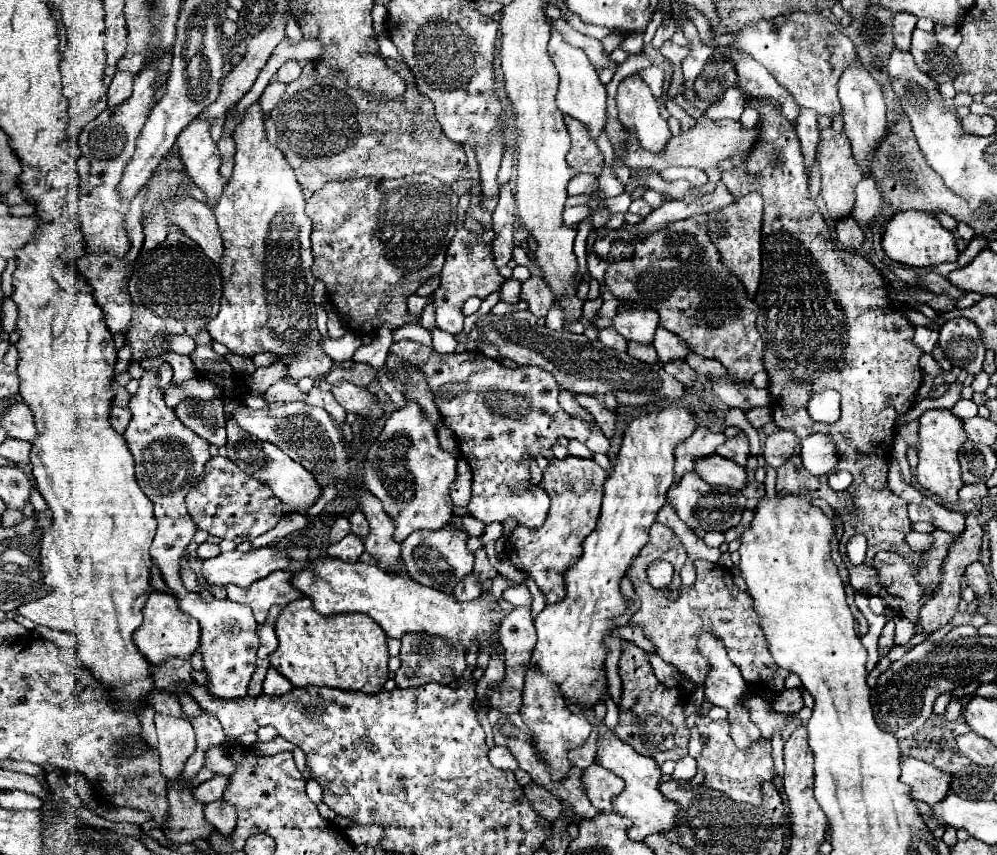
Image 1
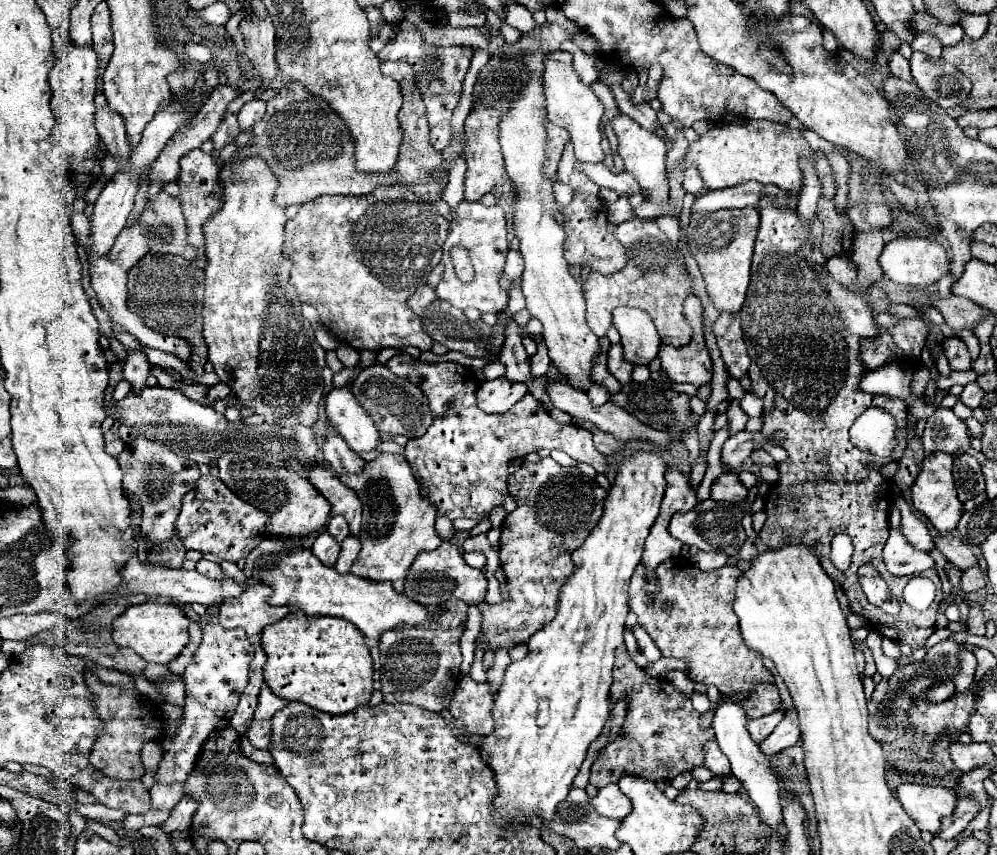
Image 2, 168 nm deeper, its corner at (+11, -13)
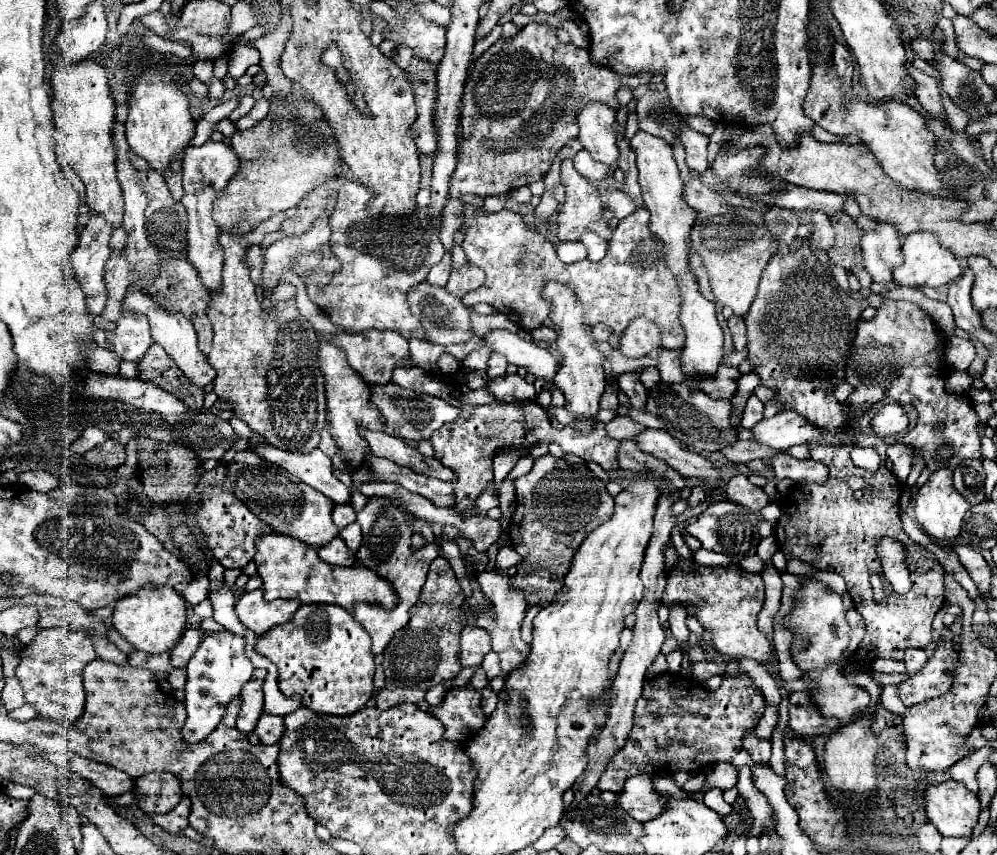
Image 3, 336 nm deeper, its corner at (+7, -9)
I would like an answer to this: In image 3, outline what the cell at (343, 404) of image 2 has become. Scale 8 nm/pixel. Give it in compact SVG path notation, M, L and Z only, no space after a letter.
M367 428L361 430L361 436L367 440L369 450L375 456L387 458L387 460L391 460L399 466L407 466L407 468L411 468L419 474L433 476L433 478L439 478L439 480L445 480L445 482L455 478L455 474L447 466L439 464L439 460L425 458L421 452L417 452L407 442L403 442L395 436L387 436L385 432L369 432Z

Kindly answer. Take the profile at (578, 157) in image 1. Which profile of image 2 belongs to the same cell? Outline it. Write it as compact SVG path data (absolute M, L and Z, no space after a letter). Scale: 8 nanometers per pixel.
M567 144L563 150L557 180L563 184L569 184L573 188L573 200L571 200L571 204L567 204L563 208L563 216L565 216L563 230L567 232L567 248L565 248L567 262L579 262L579 264L589 262L591 270L601 272L601 274L619 272L627 262L625 248L615 240L615 236L611 232L607 232L607 218L599 218L599 212L603 210L603 204L597 196L599 186L595 182L591 182L583 172L575 170L575 154L573 154L571 144Z

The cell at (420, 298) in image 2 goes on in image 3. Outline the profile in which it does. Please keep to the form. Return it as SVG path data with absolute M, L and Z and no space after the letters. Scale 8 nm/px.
M445 254L443 260L429 270L427 282L433 286L445 286L447 278L449 278L449 270L451 270L451 254Z

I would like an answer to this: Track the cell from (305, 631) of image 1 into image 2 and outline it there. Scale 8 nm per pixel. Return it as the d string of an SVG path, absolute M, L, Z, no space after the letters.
M293 610L283 620L267 626L261 632L261 646L267 656L263 676L267 686L275 692L275 696L283 700L299 700L303 704L313 706L319 712L331 712L333 716L347 714L359 706L369 704L373 692L371 654L365 644L365 636L351 622L331 616L315 616L315 620L311 620L309 616L305 616L305 612Z

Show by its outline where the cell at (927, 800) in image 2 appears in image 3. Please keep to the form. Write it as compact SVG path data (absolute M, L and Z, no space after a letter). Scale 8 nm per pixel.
M947 780L923 790L923 804L927 820L935 824L943 836L967 838L981 812L977 796L969 792L963 782L955 780Z

